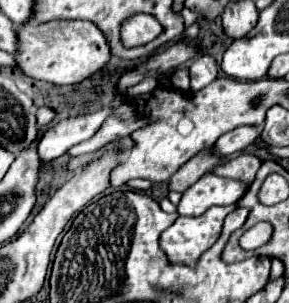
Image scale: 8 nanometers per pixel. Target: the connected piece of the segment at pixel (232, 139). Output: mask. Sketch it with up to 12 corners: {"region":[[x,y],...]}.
{"region":[[239,127],[217,139],[211,151],[231,157],[259,137],[257,127]]}

